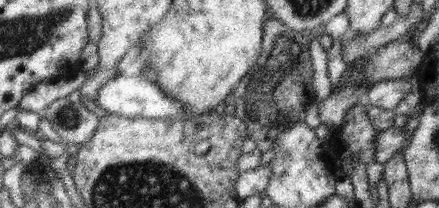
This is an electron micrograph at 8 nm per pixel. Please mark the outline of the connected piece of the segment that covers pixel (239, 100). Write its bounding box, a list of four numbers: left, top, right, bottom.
[231,18,315,153]

